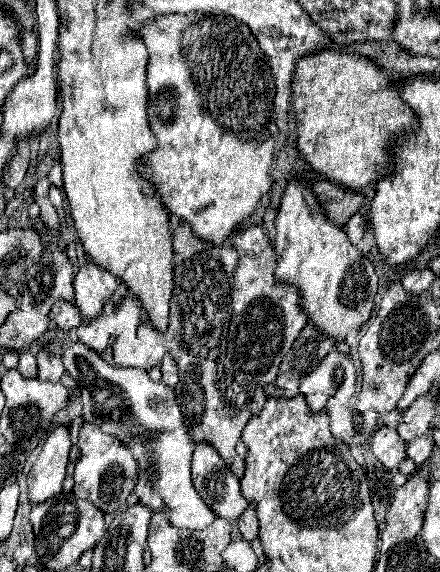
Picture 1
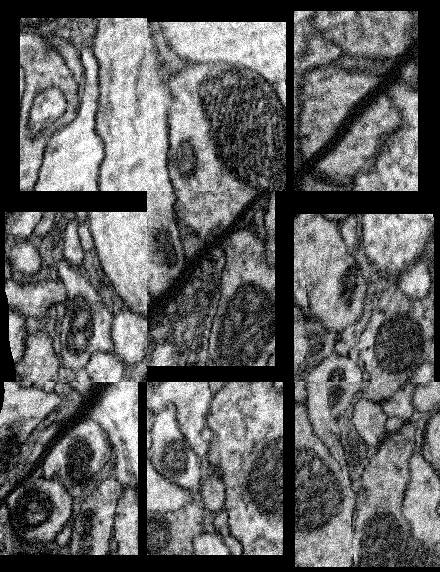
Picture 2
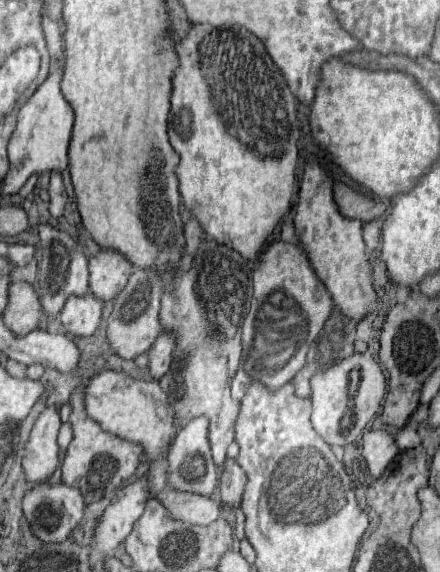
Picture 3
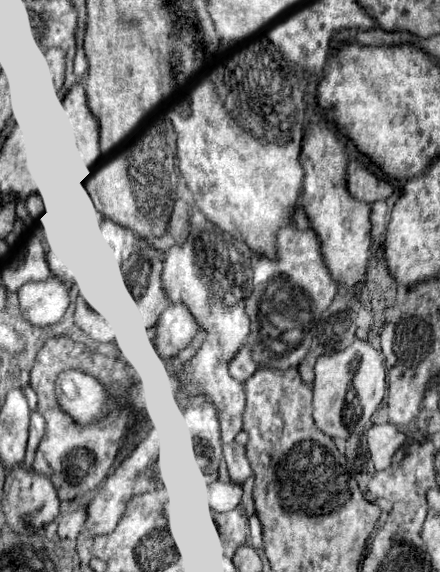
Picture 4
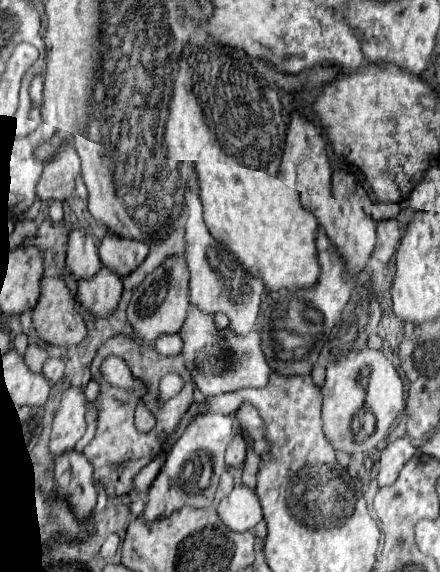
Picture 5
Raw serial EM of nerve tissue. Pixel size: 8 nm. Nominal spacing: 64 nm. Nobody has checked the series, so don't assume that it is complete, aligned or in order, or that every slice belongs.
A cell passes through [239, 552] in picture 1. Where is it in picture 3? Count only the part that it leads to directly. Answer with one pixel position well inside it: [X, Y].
[236, 569]

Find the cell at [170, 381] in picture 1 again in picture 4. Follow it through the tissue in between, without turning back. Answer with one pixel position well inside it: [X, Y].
[176, 329]

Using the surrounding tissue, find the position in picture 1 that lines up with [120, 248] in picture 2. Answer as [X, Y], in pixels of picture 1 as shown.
[88, 199]

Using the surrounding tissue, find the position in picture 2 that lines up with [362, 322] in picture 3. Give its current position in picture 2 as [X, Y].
[344, 322]

